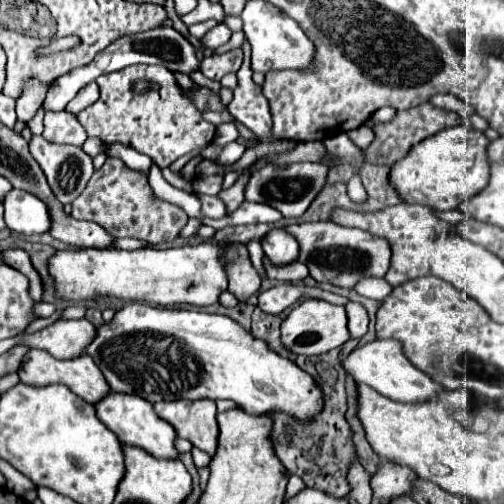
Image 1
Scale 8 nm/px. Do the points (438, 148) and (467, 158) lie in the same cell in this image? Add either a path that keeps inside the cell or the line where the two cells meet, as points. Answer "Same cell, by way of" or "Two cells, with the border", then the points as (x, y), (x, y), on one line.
Same cell, by way of (454, 149)

